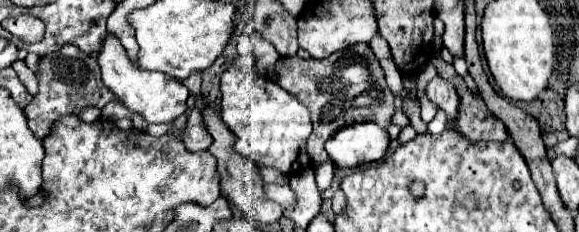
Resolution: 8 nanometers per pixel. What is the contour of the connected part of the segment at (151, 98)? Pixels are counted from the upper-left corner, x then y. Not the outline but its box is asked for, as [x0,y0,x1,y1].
[97,34,189,124]

